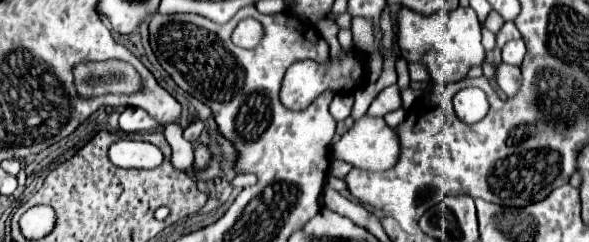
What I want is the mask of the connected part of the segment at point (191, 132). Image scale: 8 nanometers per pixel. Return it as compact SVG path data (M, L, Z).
M198 120L190 124L183 131L183 136L189 142L195 142L204 129L205 129L204 123L201 120Z

